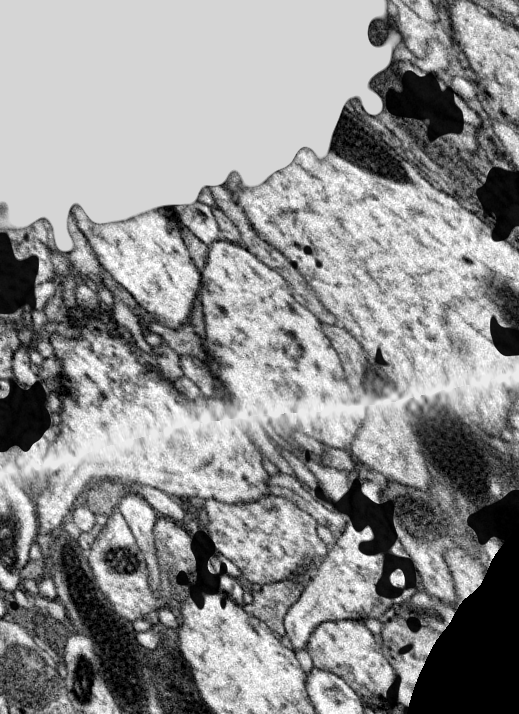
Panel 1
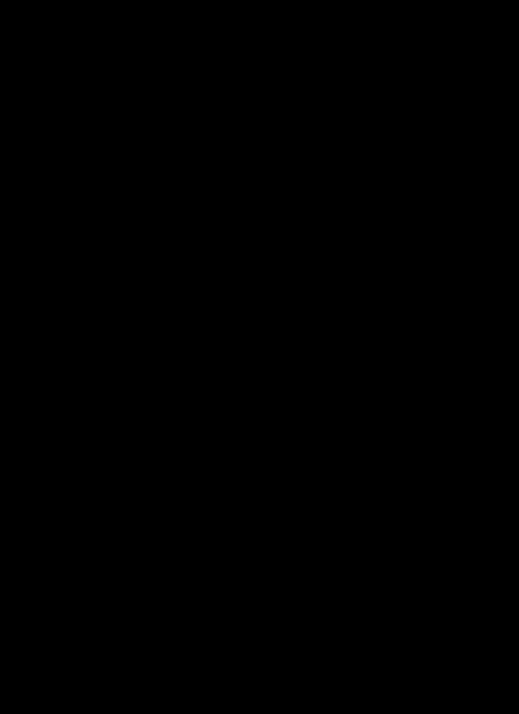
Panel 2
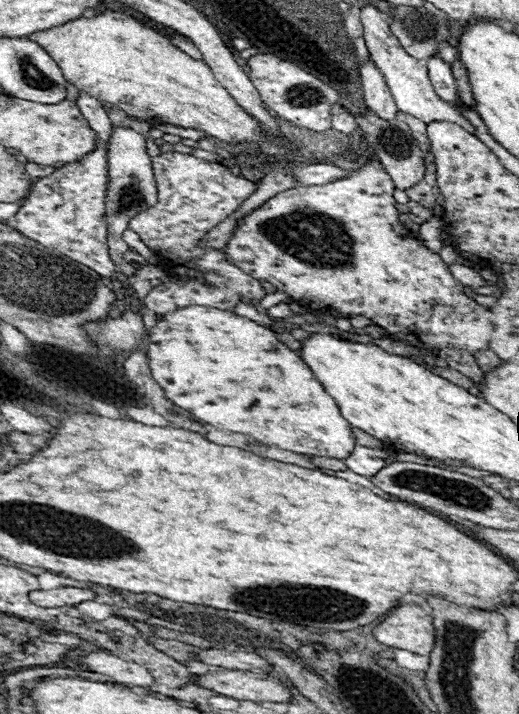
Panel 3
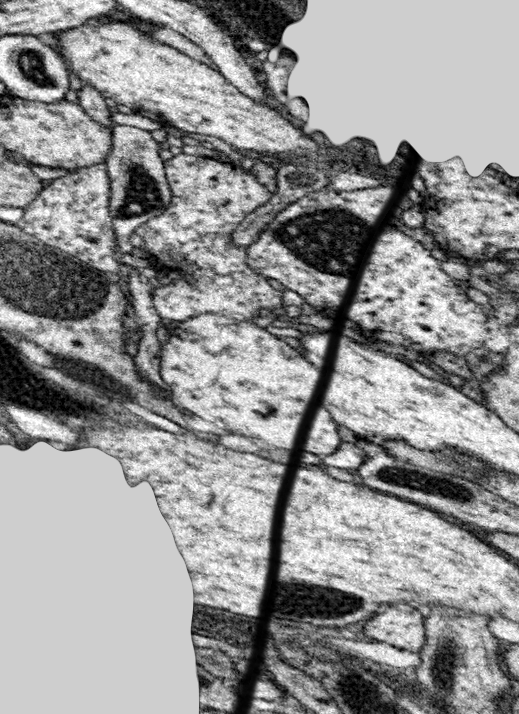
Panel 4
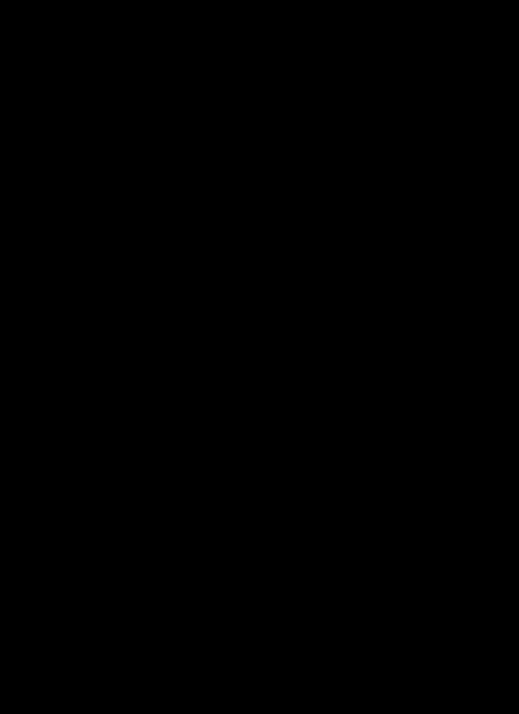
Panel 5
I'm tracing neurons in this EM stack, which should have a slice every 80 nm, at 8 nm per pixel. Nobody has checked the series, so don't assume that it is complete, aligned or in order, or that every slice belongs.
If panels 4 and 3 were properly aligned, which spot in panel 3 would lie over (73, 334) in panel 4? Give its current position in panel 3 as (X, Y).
(64, 331)

